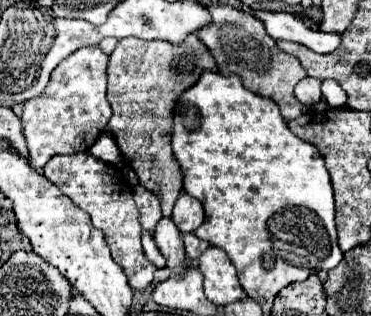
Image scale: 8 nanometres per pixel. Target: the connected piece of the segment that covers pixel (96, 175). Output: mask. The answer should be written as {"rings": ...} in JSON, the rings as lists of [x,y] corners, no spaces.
{"rings":[[[79,151],[71,155],[55,155],[45,165],[43,171],[51,183],[55,183],[79,209],[83,209],[91,217],[93,227],[103,231],[105,241],[111,249],[111,257],[123,267],[129,279],[129,285],[137,291],[143,291],[145,287],[149,287],[157,267],[143,253],[139,209],[133,201],[133,187],[123,177],[123,171],[115,165],[109,165],[93,157],[89,151]]]}

